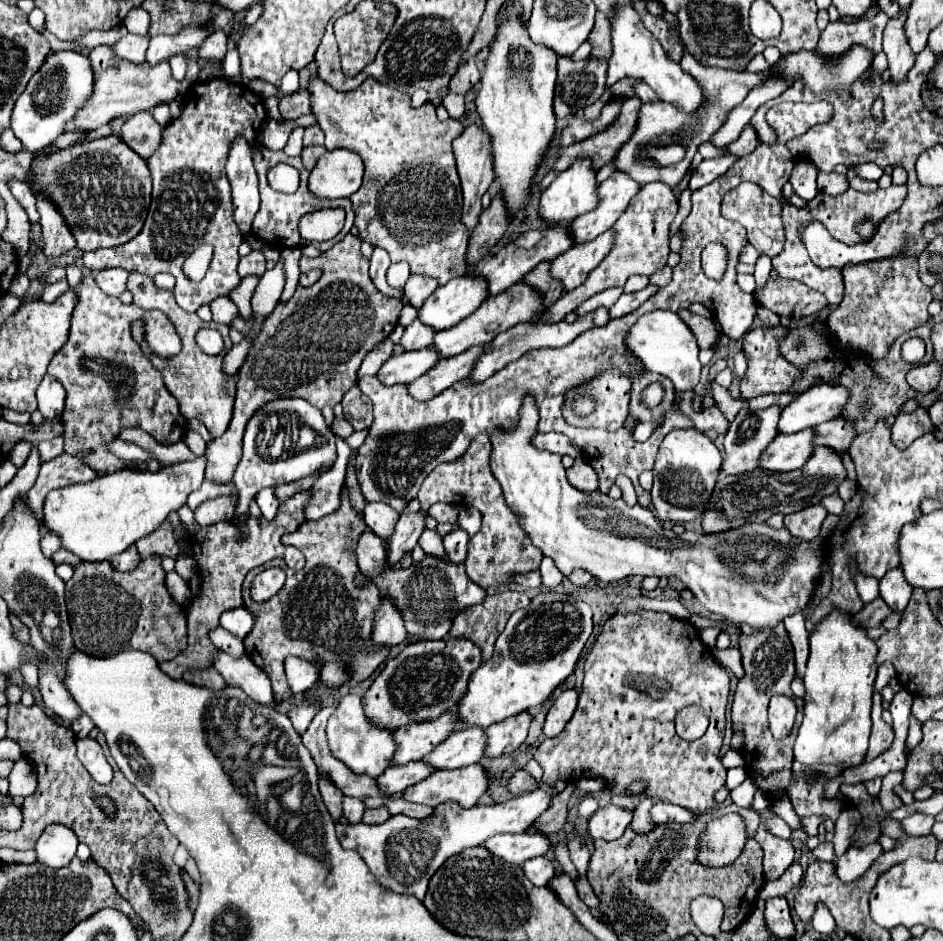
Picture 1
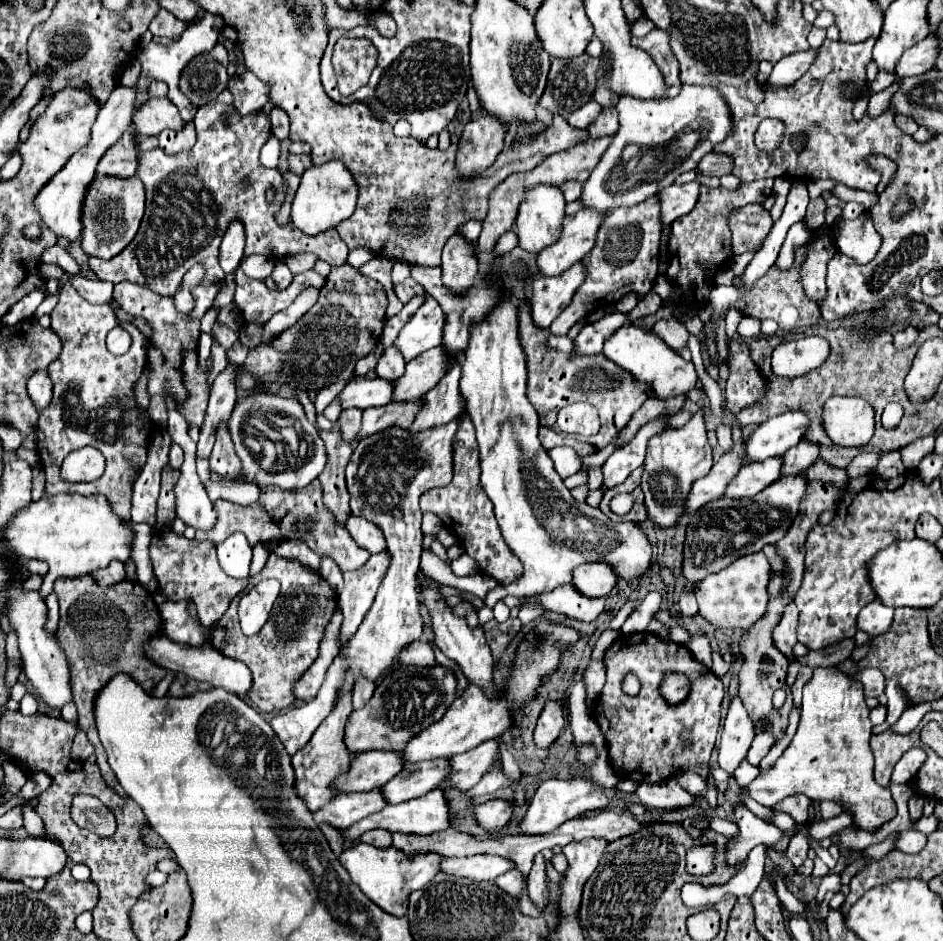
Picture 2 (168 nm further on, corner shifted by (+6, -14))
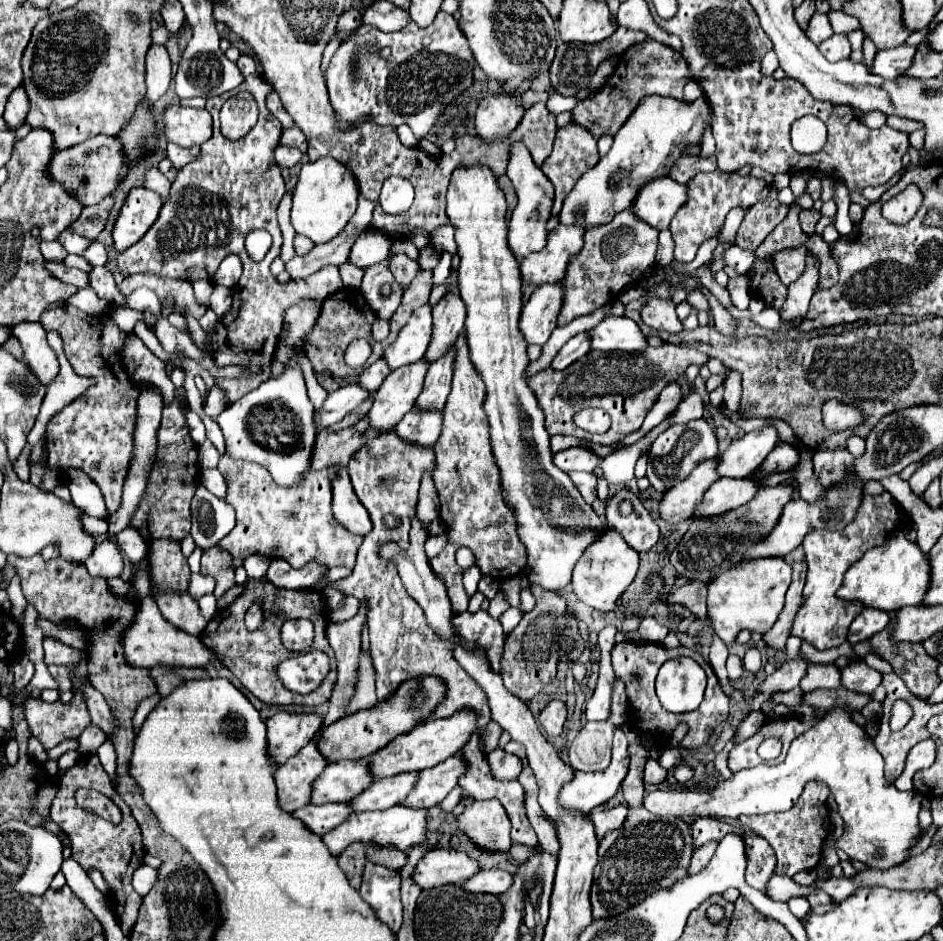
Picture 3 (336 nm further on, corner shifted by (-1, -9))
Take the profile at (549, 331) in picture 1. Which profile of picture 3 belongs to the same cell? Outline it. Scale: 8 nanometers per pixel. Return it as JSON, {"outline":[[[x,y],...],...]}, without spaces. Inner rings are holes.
{"outline":[[[407,412],[393,432],[405,442],[411,442],[421,448],[433,448],[439,438],[441,422],[443,422],[443,414]]]}

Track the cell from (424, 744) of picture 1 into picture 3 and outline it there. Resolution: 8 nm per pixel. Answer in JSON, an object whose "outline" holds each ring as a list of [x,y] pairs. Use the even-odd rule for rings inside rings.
{"outline":[[[347,760],[327,764],[323,774],[313,782],[311,804],[321,806],[329,802],[349,802],[373,782],[365,760]]]}

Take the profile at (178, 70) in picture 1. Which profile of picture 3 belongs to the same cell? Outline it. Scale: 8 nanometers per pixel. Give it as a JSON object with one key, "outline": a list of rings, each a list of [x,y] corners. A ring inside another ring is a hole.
{"outline":[[[151,46],[146,54],[147,98],[159,100],[171,84],[171,60],[165,46]]]}

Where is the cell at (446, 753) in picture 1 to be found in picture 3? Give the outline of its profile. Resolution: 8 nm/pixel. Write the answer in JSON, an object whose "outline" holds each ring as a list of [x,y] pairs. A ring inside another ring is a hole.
{"outline":[[[399,774],[395,778],[383,778],[379,782],[371,782],[363,794],[357,794],[353,800],[349,800],[353,812],[365,812],[365,810],[385,810],[395,804],[399,804],[409,792],[411,786],[415,786],[415,774]]]}

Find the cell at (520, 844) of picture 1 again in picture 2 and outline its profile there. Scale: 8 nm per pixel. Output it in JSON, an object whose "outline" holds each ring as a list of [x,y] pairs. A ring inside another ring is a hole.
{"outline":[[[472,855],[472,857],[448,857],[442,863],[442,871],[452,875],[472,877],[476,881],[494,881],[502,873],[514,869],[516,863],[500,855]]]}

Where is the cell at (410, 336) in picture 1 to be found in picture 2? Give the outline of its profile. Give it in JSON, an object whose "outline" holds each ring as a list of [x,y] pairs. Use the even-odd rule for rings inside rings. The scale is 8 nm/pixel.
{"outline":[[[390,347],[382,353],[382,357],[378,359],[378,365],[376,365],[374,371],[382,379],[398,379],[400,375],[404,375],[404,367],[406,367],[406,361],[404,361],[400,349]]]}

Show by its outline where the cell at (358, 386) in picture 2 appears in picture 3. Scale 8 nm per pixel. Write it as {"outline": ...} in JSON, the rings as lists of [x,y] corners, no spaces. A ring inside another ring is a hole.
{"outline":[[[355,384],[341,386],[335,392],[329,392],[323,406],[315,410],[315,428],[323,430],[343,420],[345,414],[349,414],[353,408],[357,408],[361,402],[365,402],[371,394],[365,390],[359,390]]]}

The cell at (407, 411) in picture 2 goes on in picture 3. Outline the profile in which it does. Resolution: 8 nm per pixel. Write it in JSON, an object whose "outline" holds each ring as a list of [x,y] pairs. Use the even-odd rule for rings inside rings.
{"outline":[[[353,428],[319,430],[311,454],[311,470],[345,468],[351,454],[355,454],[365,440],[371,440],[375,436],[377,434],[371,434],[371,430],[365,436],[361,436]]]}

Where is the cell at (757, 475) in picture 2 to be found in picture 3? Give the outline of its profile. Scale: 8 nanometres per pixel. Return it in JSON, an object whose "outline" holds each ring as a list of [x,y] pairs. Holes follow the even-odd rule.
{"outline":[[[719,478],[703,494],[703,500],[697,504],[693,512],[693,518],[715,518],[729,510],[735,510],[747,504],[757,494],[757,490],[759,484],[753,478]]]}

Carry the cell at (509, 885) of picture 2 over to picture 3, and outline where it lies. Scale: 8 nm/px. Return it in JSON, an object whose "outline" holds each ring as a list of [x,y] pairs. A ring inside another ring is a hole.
{"outline":[[[485,870],[467,878],[461,888],[469,894],[503,894],[511,886],[511,874],[503,870]]]}

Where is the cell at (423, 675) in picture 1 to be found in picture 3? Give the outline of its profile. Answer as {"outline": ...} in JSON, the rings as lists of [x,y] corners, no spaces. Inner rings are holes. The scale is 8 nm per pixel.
{"outline":[[[423,678],[423,682],[405,682],[399,686],[399,694],[395,694],[391,702],[383,702],[383,706],[377,704],[375,710],[359,710],[359,714],[339,718],[329,726],[323,726],[317,748],[327,762],[369,758],[399,734],[413,730],[415,722],[419,722],[419,718],[423,718],[423,714],[427,714],[427,710],[431,710],[439,698],[443,698],[443,684],[435,682],[433,678]]]}

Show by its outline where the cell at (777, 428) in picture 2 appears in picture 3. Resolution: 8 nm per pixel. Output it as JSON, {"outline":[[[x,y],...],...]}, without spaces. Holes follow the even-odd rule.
{"outline":[[[771,426],[745,434],[743,438],[731,442],[719,456],[717,474],[721,478],[749,478],[777,442],[777,432]]]}

